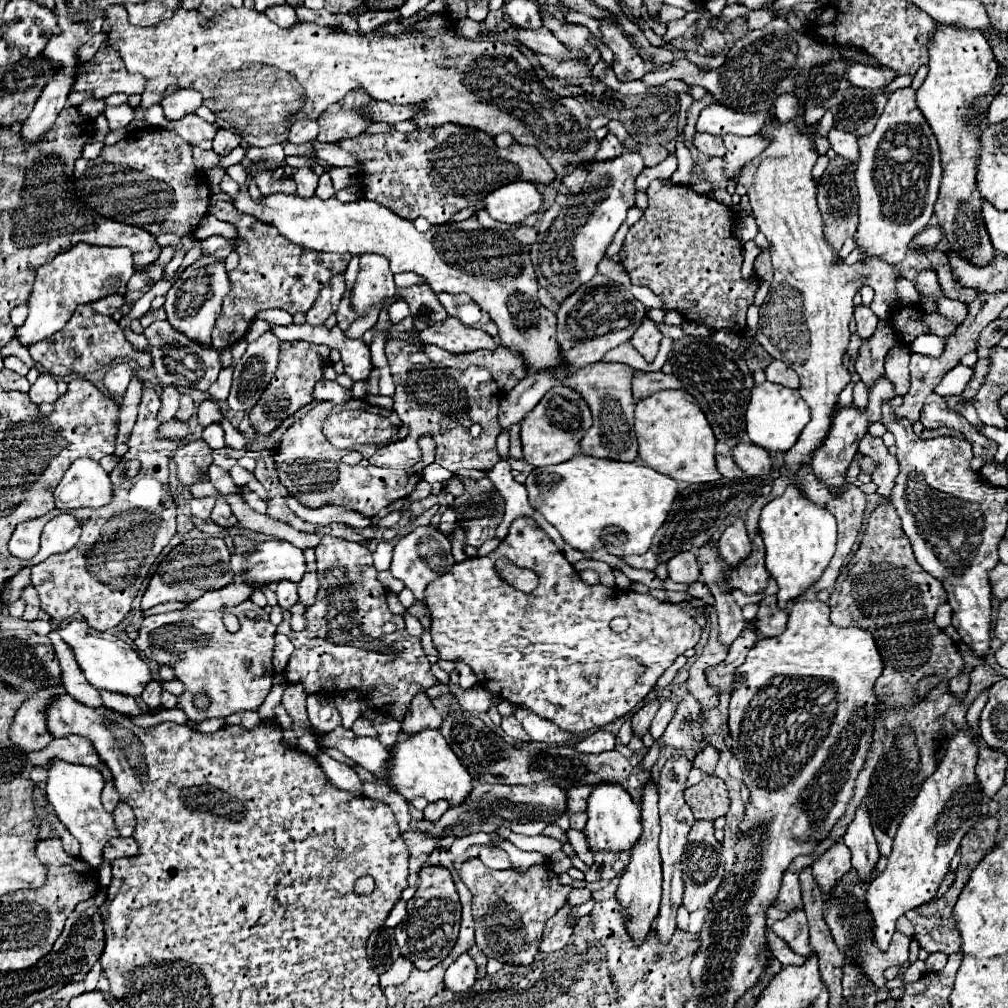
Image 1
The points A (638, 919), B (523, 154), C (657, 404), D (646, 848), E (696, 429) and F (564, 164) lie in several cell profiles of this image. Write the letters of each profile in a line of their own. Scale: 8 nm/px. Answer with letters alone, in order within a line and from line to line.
A D
B
C E
F

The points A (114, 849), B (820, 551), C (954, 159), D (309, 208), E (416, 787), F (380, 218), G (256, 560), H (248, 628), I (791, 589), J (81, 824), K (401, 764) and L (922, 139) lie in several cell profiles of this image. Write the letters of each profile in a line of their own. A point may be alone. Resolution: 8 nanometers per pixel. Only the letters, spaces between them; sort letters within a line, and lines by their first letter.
A
B I
C
D F
E K
G
H
J
L

